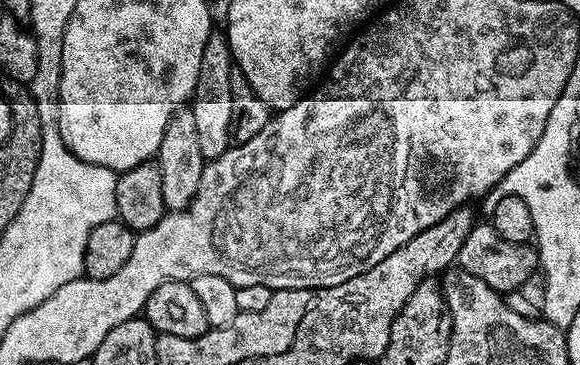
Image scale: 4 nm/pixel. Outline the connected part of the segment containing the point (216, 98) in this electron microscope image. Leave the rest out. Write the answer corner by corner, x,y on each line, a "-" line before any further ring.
211,32
200,58
200,75
194,88
194,96
189,102
188,111
196,119
196,136
200,142
200,155
203,162
214,161
231,148
228,139
228,123
232,123
232,83
230,72
236,68
230,55
230,44
221,32

